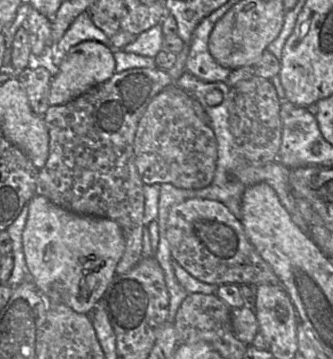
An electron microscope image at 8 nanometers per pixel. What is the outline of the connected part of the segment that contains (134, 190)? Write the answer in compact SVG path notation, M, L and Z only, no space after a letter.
M129 69L121 73L116 73L105 83L100 84L91 90L84 93L82 96L72 100L71 102L59 105L50 106L44 116L44 120L49 133L49 156L47 162L43 168L38 172L38 178L36 183L35 194L40 196L45 196L52 203L60 206L71 212L85 215L93 216L99 218L107 218L115 221L122 229L123 237L125 240L125 250L118 262L115 273L117 275L124 274L131 270L142 258L142 247L143 247L143 216L144 216L144 192L143 192L143 182L140 179L137 168L134 163L134 137L139 124L146 108L161 91L168 88L169 86L175 85L175 82L167 74L166 70L161 69Z

